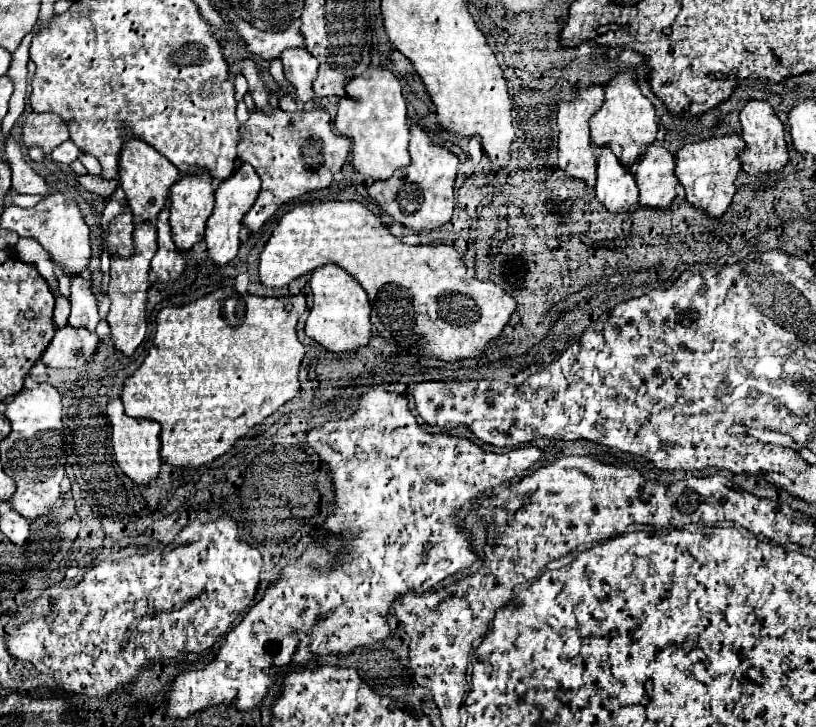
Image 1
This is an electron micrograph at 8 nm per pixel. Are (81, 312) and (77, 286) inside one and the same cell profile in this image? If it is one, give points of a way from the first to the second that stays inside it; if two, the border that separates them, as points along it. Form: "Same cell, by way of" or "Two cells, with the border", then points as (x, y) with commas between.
Same cell, by way of (80, 299)

